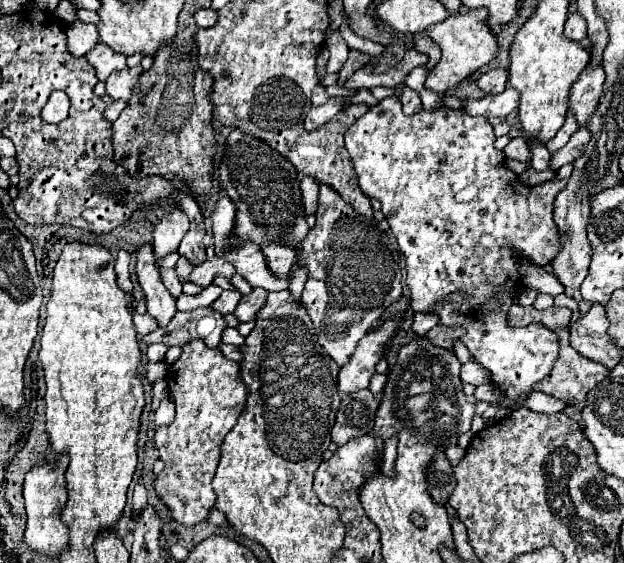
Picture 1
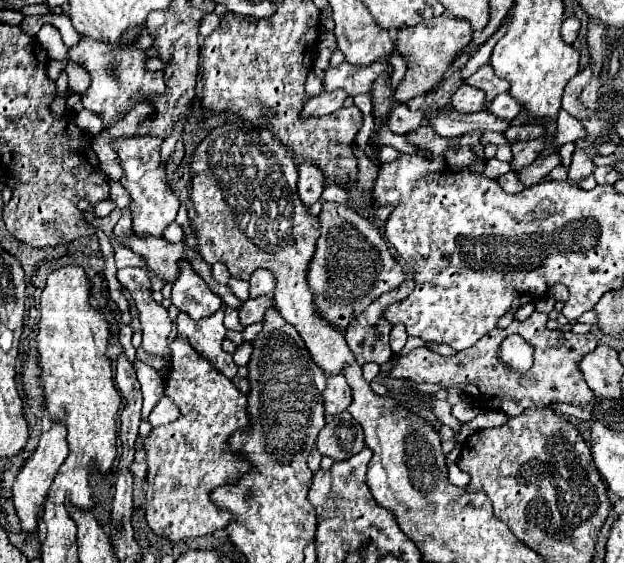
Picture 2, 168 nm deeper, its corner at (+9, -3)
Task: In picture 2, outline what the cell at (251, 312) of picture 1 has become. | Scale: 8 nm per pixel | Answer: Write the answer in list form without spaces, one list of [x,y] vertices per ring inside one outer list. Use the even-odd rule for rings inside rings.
[[[262,295],[262,297],[256,297],[256,299],[248,299],[240,305],[240,325],[246,327],[246,325],[252,325],[252,323],[260,323],[264,313],[266,313],[266,307],[272,307],[274,301],[270,295]]]

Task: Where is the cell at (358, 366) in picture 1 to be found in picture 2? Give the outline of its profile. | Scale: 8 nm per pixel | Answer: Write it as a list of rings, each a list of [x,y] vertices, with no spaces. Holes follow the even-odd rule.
[[[344,373],[330,375],[322,395],[324,395],[324,407],[328,415],[336,415],[344,411],[352,403],[352,389],[348,387]]]

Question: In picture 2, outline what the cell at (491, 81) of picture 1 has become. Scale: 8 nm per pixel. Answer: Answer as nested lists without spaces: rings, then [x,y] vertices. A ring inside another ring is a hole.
[[[460,85],[460,89],[452,95],[452,107],[460,113],[474,113],[474,111],[482,111],[484,109],[484,101],[486,101],[486,93],[478,87],[472,85]]]

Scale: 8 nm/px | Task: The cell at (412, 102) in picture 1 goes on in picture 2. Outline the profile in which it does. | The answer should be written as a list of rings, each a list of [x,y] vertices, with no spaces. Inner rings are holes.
[[[398,103],[388,117],[388,127],[392,133],[406,135],[406,131],[412,131],[414,127],[418,127],[422,119],[424,119],[422,111],[412,111],[408,109],[406,103]]]

